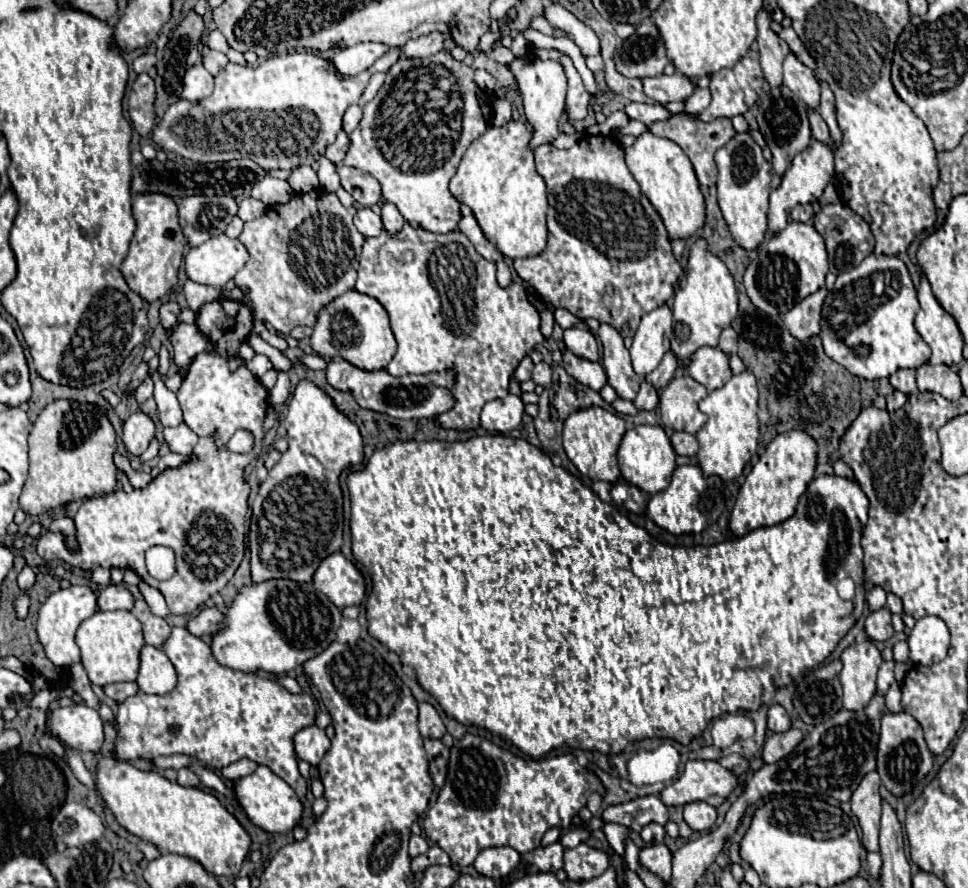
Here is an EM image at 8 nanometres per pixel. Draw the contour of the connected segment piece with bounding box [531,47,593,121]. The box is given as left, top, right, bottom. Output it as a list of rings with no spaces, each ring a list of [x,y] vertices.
[[[531,47],[531,55],[535,59],[555,59],[557,63],[563,63],[563,71],[565,71],[567,81],[569,81],[569,87],[567,87],[567,109],[565,109],[567,117],[573,119],[573,121],[585,119],[593,95],[587,93],[587,89],[583,87],[581,77],[577,73],[577,69],[573,67],[571,57],[565,55],[563,51],[557,51],[557,49],[537,49],[537,47]]]

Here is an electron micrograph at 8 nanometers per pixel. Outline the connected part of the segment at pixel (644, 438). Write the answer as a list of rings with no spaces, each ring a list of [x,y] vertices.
[[[637,425],[633,429],[629,429],[623,435],[621,447],[619,447],[619,469],[621,475],[625,477],[627,483],[639,487],[643,493],[647,495],[655,495],[663,489],[667,489],[667,483],[671,483],[671,475],[675,471],[675,451],[671,447],[669,437],[665,435],[663,427],[655,425]]]

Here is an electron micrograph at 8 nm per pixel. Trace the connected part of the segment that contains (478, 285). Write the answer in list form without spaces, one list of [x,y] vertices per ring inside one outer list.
[[[405,223],[403,229],[397,231],[395,235],[383,231],[379,237],[365,239],[355,289],[359,293],[375,297],[391,317],[391,329],[397,339],[397,353],[387,365],[387,371],[395,377],[401,377],[409,373],[421,375],[421,373],[443,371],[453,367],[457,371],[455,407],[439,415],[437,421],[447,429],[477,429],[479,413],[483,405],[487,401],[501,399],[509,393],[509,381],[513,371],[517,369],[519,361],[537,343],[543,343],[543,335],[539,331],[539,313],[527,301],[521,281],[513,281],[511,287],[501,289],[495,279],[495,263],[483,259],[463,233],[461,233],[461,247],[463,247],[461,249],[457,245],[457,237],[459,235],[455,231],[447,235],[439,235]]]

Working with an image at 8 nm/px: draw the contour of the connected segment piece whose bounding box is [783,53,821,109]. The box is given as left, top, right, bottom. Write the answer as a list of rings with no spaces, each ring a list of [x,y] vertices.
[[[789,53],[783,61],[783,85],[787,85],[809,109],[819,107],[819,81],[809,67],[797,61],[793,53]]]

